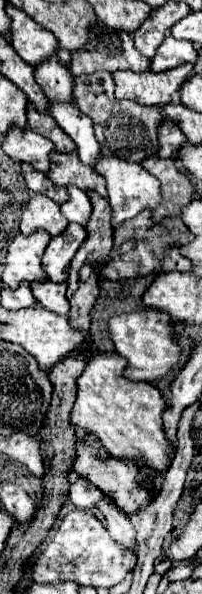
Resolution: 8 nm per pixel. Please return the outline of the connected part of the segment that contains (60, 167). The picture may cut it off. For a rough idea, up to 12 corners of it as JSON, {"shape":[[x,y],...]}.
{"shape":[[76,153],[50,155],[50,179],[106,197],[106,183]]}

